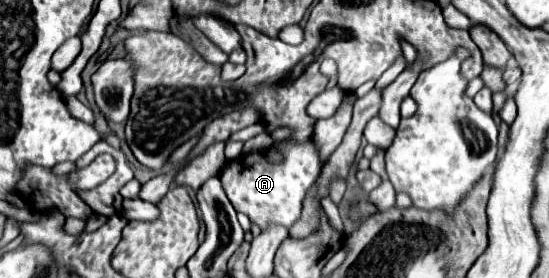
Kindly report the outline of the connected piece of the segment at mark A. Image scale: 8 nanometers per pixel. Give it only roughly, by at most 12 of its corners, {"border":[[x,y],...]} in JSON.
{"border":[[312,140],[284,162],[252,154],[220,174],[228,200],[260,228],[292,226],[320,174]]}

